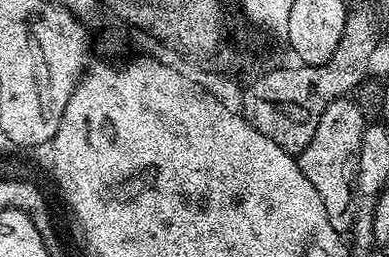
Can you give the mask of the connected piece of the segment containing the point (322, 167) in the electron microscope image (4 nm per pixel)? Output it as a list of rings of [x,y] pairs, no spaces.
[[[348,96],[333,101],[324,111],[321,122],[315,129],[314,138],[299,154],[299,164],[303,175],[311,179],[311,187],[319,191],[323,199],[323,211],[327,211],[327,219],[335,231],[344,234],[352,230],[355,211],[357,210],[357,172],[359,171],[359,143],[367,124],[367,118],[361,114],[361,109]]]

